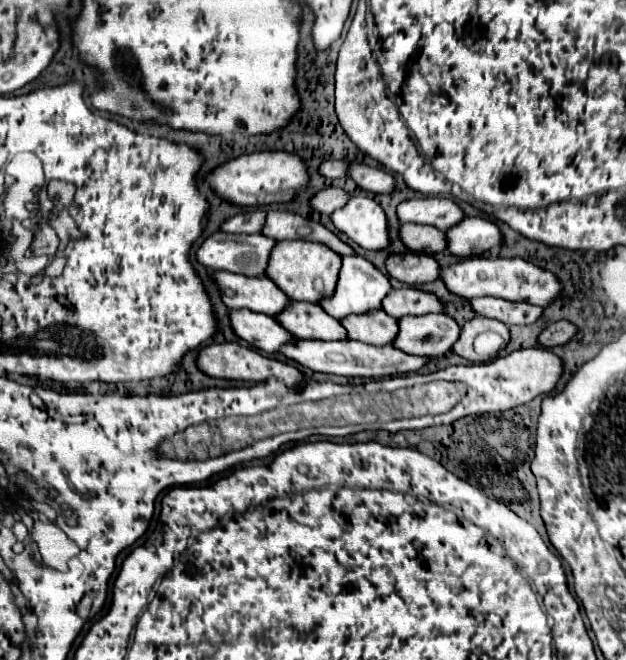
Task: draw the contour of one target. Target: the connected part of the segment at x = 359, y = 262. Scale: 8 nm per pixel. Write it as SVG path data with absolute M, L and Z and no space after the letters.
M348 255L348 257L342 257L342 269L338 275L338 285L334 295L320 299L320 305L330 317L342 319L350 313L364 313L364 311L382 307L382 299L390 293L390 289L392 287L388 283L388 277L382 275L370 261L366 261L360 255Z

